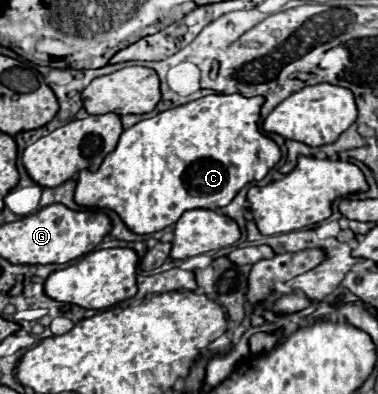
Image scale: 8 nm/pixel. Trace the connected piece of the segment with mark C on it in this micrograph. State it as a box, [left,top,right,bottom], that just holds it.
[74,94,280,234]

